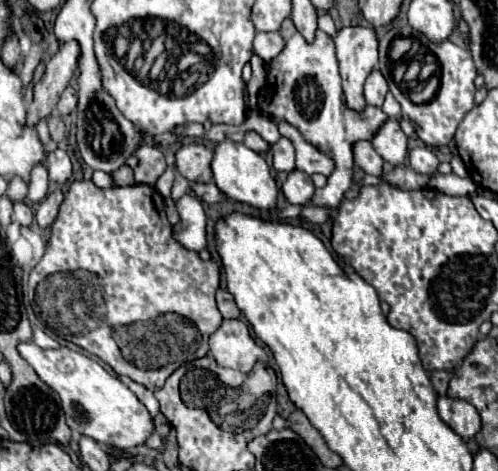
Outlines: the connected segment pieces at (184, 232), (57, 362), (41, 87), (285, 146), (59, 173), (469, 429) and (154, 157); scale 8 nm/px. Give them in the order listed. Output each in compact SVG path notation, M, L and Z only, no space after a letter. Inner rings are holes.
M184 194L176 200L176 210L180 214L180 224L174 226L176 240L190 250L206 248L206 214L202 202L192 194Z
M32 342L20 344L18 352L36 370L36 374L58 392L66 414L66 424L72 430L90 436L100 444L116 446L122 450L142 446L152 436L154 422L146 406L130 392L126 384L108 374L98 362L70 348L42 350Z
M76 40L62 42L58 52L48 60L44 76L34 84L34 102L28 106L28 124L36 126L38 120L48 118L56 110L58 98L70 80L78 74L80 44Z
M280 138L276 144L272 144L272 156L274 156L274 168L278 172L292 172L294 170L294 144L290 138Z
M56 148L48 154L48 176L54 182L66 182L72 176L72 162L66 150Z
M438 396L438 412L440 412L440 418L464 440L472 438L482 426L478 410L470 402L460 398Z
M142 144L134 156L138 158L138 166L134 168L134 180L138 184L150 184L154 186L158 176L164 172L166 168L166 160L164 160L164 154L158 146L148 146L148 144Z

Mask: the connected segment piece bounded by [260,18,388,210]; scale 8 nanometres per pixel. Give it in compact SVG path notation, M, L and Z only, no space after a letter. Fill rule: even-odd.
M286 18L282 22L280 34L286 40L286 48L266 66L268 82L264 88L264 100L260 104L260 110L268 118L286 120L292 126L296 126L300 134L306 138L306 142L310 142L324 156L330 156L330 160L334 160L334 170L328 176L326 186L316 190L310 204L338 210L338 206L344 200L344 194L352 188L352 178L354 178L352 144L356 140L370 140L374 132L378 132L378 124L382 124L388 116L374 106L368 106L366 112L362 114L350 112L350 108L346 108L340 84L336 48L334 42L324 32L318 30L314 44L306 44L306 40L294 28L292 20Z

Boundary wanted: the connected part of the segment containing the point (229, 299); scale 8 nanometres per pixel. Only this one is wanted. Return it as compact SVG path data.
M220 288L218 292L216 292L216 302L218 302L218 310L220 310L220 314L224 316L224 318L240 318L240 308L236 306L236 302L234 302L234 296L228 292L228 290L224 290L224 288Z

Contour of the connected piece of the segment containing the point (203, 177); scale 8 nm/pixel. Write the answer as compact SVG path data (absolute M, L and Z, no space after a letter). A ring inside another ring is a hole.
M186 144L176 152L176 170L184 178L188 178L190 184L210 182L212 158L214 158L214 150L206 148L204 144Z

